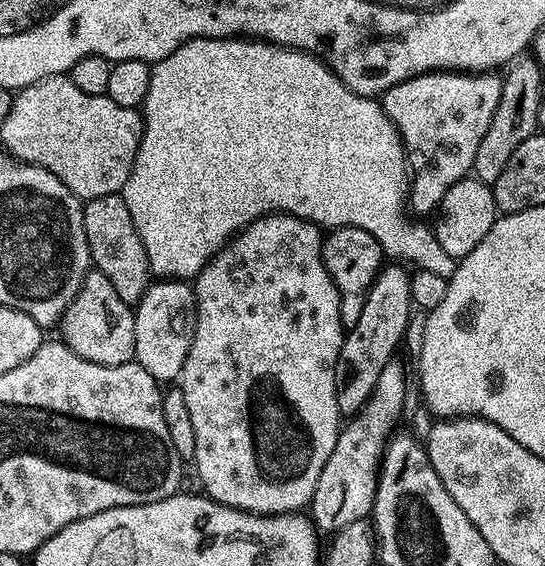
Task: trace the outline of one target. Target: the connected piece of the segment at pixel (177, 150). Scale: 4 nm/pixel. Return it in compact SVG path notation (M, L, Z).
M192 37L190 41L186 41L181 47L177 47L177 51L173 51L173 55L169 55L165 59L154 62L154 64L151 65L149 95L145 95L145 99L141 106L141 112L143 114L143 138L141 139L139 150L135 156L133 171L125 183L121 196L125 203L125 207L129 207L129 215L133 215L133 227L137 227L137 235L141 235L141 243L145 247L145 255L149 259L152 274L154 274L156 278L194 279L198 277L199 272L211 262L211 258L214 257L216 253L221 252L224 245L226 245L236 233L242 233L247 225L253 224L253 222L262 217L268 217L271 213L288 213L294 217L300 217L306 221L311 221L323 231L340 229L341 227L361 227L361 231L369 231L369 235L373 235L373 239L377 239L377 243L383 248L384 254L386 254L388 258L394 259L399 263L406 263L411 267L418 267L425 271L433 271L433 275L441 275L445 278L453 275L453 271L457 264L456 258L450 257L450 255L442 249L441 243L437 243L434 228L432 228L430 224L422 225L422 223L419 222L422 220L412 219L409 216L409 170L407 168L407 155L403 152L403 140L399 138L397 127L389 119L389 115L385 115L382 104L380 104L378 100L372 99L371 97L362 97L353 91L349 91L349 87L345 87L345 83L341 83L339 76L327 66L327 62L322 56L314 53L304 53L302 49L290 49L284 45L273 45L270 41L262 39L248 39L246 37Z

